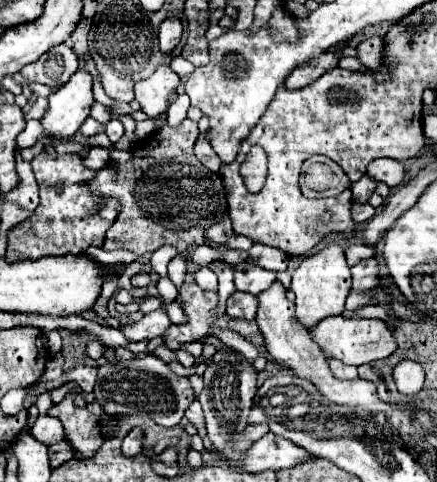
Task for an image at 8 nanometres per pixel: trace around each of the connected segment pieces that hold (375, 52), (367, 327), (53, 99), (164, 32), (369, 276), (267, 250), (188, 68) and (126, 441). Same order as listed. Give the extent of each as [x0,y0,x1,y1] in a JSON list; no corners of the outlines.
[[357,36,381,68],[309,316,397,366],[41,70,93,140],[159,17,183,54],[351,258,379,292],[249,244,289,270],[169,56,193,76],[121,428,143,458]]

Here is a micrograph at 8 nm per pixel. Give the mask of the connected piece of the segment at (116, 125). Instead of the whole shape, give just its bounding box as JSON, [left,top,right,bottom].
[105,120,125,144]

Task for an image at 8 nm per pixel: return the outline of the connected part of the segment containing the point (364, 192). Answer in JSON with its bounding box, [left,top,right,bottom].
[351,176,375,204]

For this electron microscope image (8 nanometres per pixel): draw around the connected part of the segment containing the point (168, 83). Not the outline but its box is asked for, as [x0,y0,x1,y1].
[135,66,179,116]

